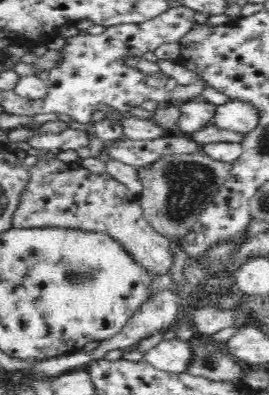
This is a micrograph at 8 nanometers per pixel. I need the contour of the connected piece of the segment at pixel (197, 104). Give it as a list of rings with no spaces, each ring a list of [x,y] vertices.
[[[202,98],[178,103],[178,123],[175,132],[179,134],[192,133],[204,125],[212,123],[218,105]]]

